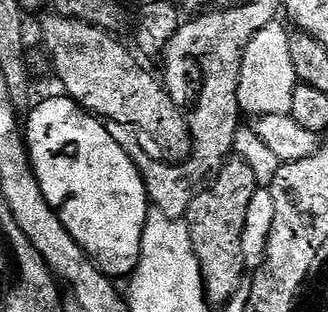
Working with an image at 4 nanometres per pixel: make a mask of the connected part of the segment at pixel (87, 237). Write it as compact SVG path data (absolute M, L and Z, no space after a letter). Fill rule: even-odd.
M57 93L53 99L44 99L34 107L28 119L26 117L26 142L28 154L32 157L32 168L46 201L60 212L60 220L74 241L82 245L84 252L91 255L105 275L131 276L140 264L142 233L150 210L148 190L144 178L140 176L138 163L124 152L123 145L107 131L109 128L97 116L88 114L67 95Z

